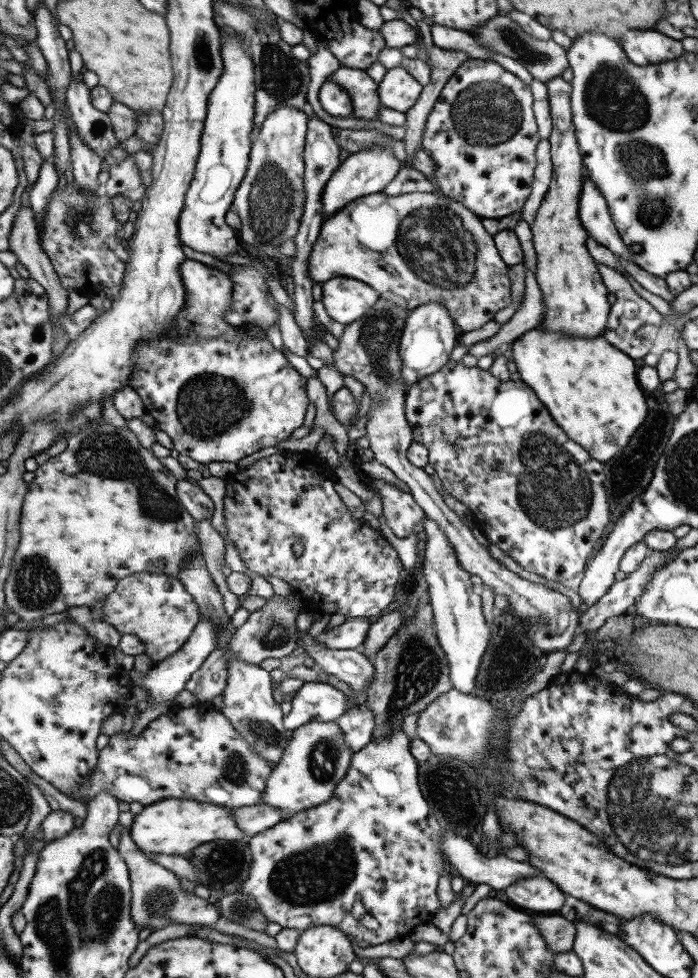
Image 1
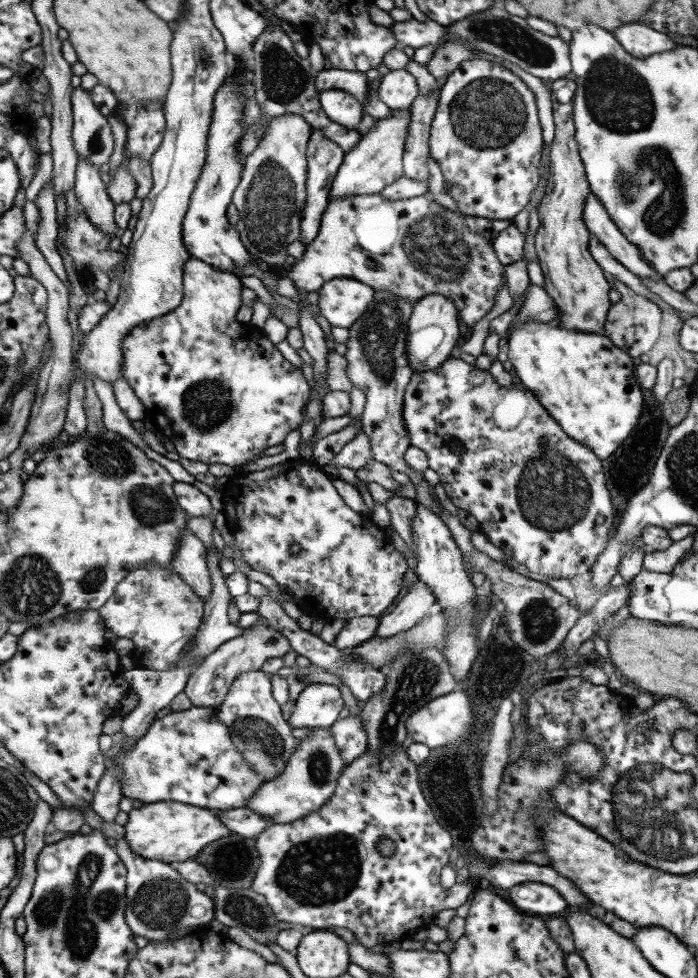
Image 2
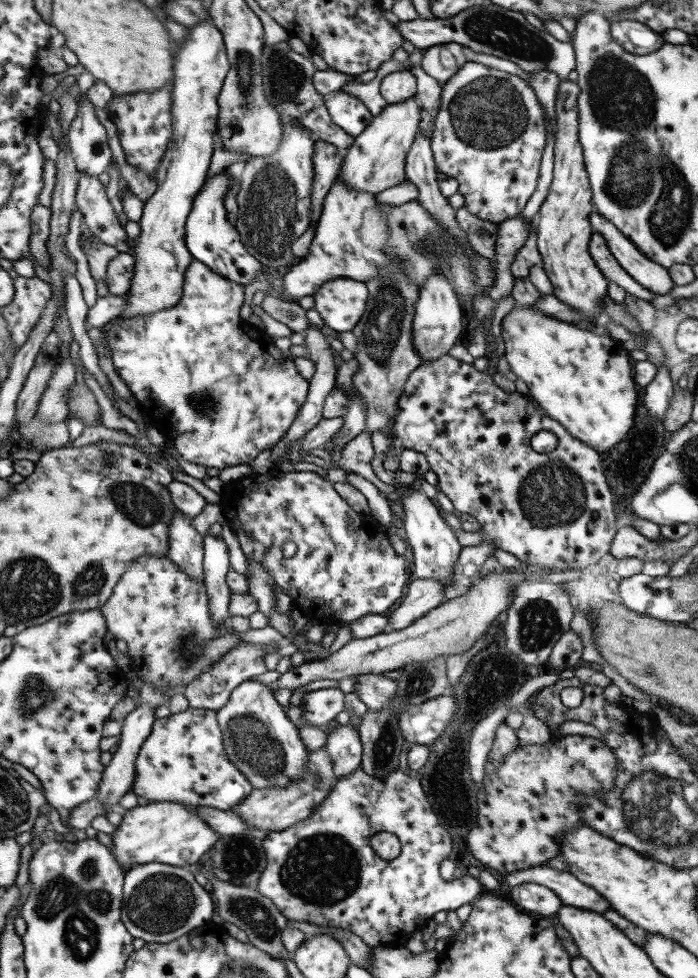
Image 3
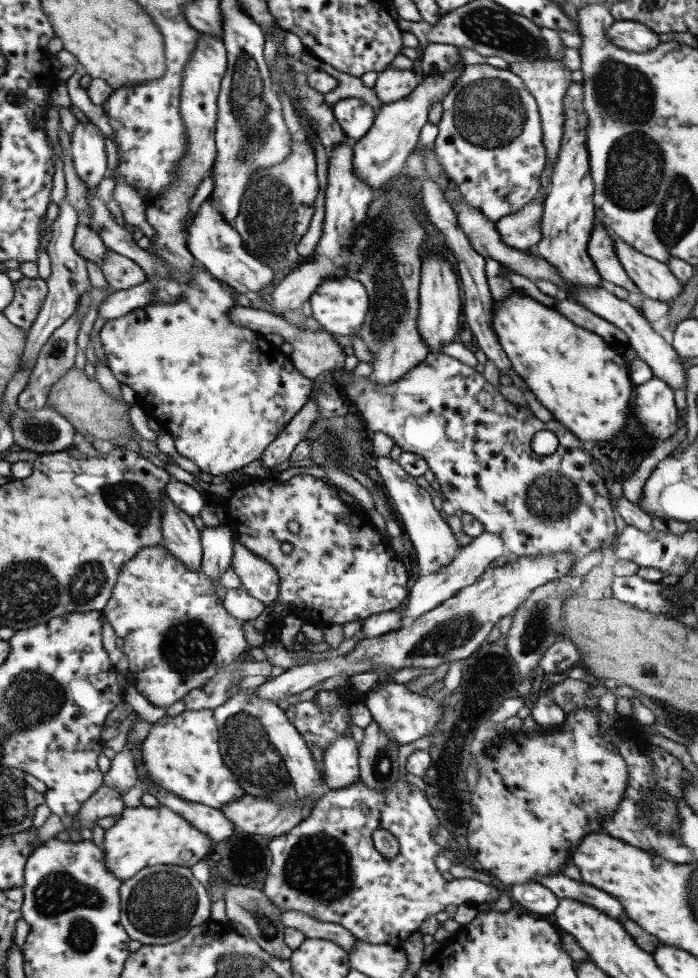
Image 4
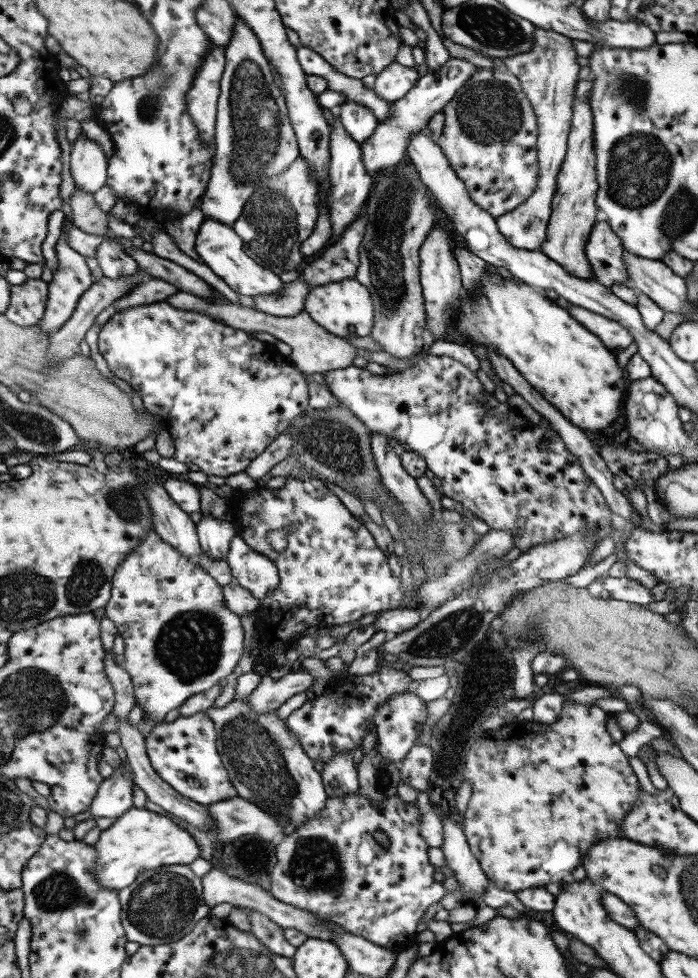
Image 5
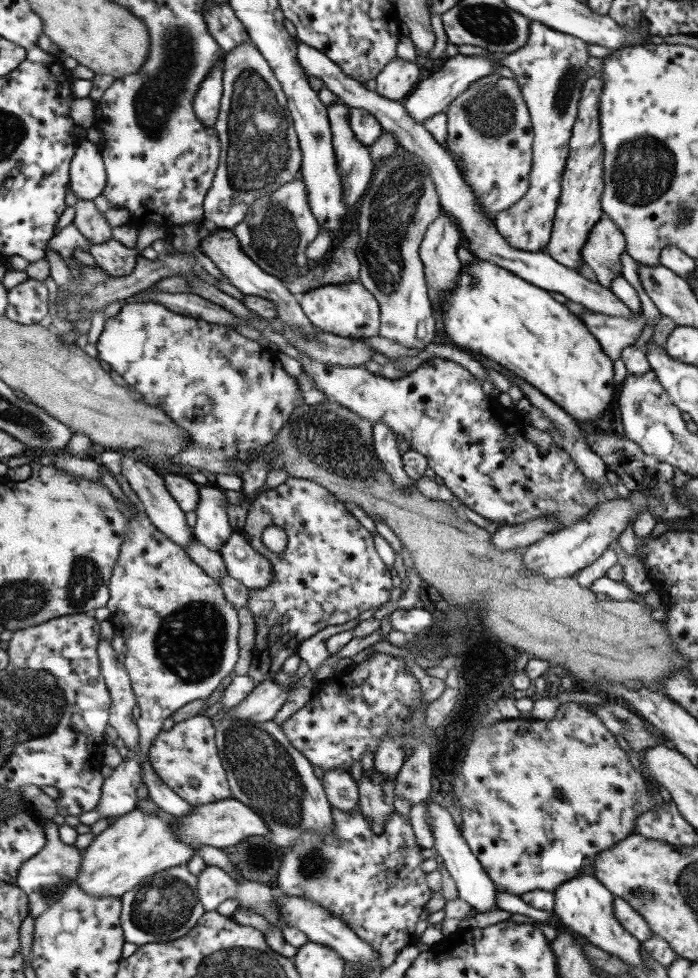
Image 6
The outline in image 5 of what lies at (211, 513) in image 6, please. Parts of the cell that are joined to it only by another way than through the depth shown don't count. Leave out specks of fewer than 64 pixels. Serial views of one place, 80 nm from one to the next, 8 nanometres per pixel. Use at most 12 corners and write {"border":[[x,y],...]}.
{"border":[[201,516],[196,524],[200,552],[225,561],[233,525]]}

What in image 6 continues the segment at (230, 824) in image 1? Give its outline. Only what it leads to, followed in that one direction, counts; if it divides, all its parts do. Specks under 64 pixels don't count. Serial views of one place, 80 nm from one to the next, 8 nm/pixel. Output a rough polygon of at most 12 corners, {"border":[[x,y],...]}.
{"border":[[156,815],[116,817],[84,848],[75,882],[120,898],[196,852]]}

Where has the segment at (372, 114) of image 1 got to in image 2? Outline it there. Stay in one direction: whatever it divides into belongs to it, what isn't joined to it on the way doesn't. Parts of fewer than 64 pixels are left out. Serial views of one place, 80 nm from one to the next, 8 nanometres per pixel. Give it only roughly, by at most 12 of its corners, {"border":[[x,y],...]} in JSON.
{"border":[[334,68],[318,71],[317,91],[344,90],[366,101],[365,73]]}

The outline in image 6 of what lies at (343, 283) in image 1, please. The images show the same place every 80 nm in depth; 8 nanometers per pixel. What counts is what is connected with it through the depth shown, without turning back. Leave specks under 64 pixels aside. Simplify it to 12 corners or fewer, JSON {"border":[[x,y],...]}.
{"border":[[357,281],[301,294],[317,330],[349,339],[378,335],[377,302]]}

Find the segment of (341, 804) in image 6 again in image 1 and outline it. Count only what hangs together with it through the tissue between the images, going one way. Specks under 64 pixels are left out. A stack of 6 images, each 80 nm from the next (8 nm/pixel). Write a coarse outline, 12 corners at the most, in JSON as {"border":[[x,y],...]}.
{"border":[[354,704],[335,722],[352,754],[372,739],[374,714]]}

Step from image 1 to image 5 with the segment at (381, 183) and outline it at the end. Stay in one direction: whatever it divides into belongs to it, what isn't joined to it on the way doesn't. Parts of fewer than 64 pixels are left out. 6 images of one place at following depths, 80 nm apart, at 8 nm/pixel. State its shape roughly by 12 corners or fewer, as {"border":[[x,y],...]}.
{"border":[[450,57],[421,71],[360,143],[372,178],[478,69]]}

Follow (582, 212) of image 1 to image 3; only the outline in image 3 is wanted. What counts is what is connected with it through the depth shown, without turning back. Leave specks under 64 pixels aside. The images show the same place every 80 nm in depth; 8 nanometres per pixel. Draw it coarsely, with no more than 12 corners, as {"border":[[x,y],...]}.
{"border":[[588,214],[612,257],[654,297],[675,285],[666,268],[645,258],[611,221]]}

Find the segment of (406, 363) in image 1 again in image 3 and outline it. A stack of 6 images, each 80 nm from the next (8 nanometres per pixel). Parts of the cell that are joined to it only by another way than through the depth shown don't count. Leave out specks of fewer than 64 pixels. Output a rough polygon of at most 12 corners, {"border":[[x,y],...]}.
{"border":[[432,272],[418,288],[411,333],[433,361],[461,335],[461,306]]}

